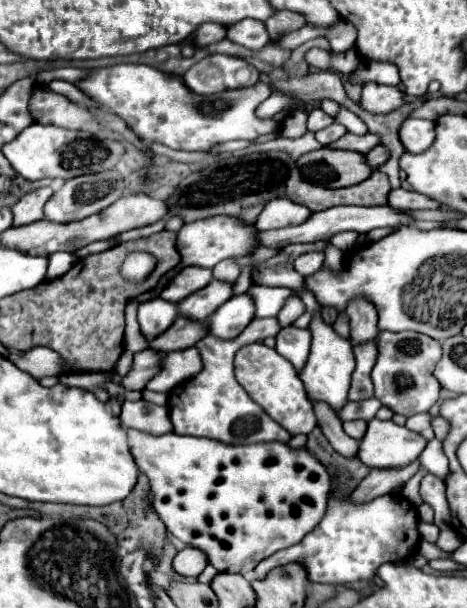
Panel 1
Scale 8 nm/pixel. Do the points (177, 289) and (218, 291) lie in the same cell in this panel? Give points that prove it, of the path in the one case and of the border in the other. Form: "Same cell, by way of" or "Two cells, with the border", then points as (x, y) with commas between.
Two cells, with the border (177, 303), (180, 302), (180, 300), (187, 298), (190, 294), (196, 293), (198, 290), (204, 289), (213, 280)

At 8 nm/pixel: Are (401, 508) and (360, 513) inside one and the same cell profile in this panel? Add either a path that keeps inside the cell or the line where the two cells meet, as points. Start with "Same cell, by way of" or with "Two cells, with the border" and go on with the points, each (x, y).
Same cell, by way of (381, 515)

